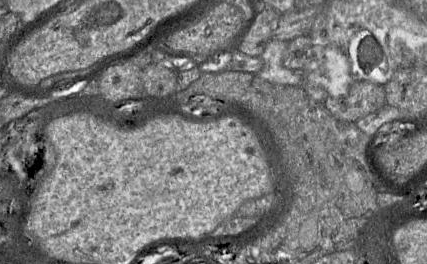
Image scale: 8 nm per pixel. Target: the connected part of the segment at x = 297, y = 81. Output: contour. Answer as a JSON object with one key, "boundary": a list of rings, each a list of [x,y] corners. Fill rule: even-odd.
{"boundary":[[[271,39],[260,55],[263,67],[257,74],[260,78],[271,83],[304,86],[305,71],[289,69],[284,66],[284,55],[287,47],[287,41]]]}

